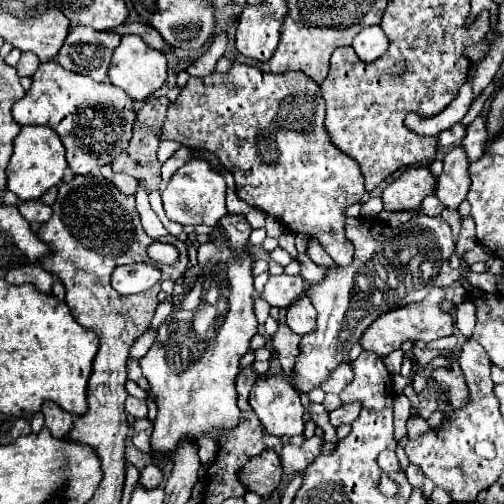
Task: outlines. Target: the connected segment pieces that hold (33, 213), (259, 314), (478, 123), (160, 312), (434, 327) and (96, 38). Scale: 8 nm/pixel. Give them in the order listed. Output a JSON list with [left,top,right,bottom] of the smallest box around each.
[[20,200,52,222],[254,298,270,326],[462,114,488,160],[150,300,172,328],[360,288,454,356],[58,28,120,82]]

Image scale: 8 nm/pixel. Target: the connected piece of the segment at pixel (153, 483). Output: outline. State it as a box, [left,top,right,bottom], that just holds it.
[138,464,164,490]

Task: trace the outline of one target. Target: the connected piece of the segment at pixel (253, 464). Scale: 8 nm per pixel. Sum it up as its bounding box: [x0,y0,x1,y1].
[240,450,282,496]

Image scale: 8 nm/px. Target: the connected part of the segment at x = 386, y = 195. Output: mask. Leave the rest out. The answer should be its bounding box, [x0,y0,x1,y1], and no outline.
[382,166,436,212]

